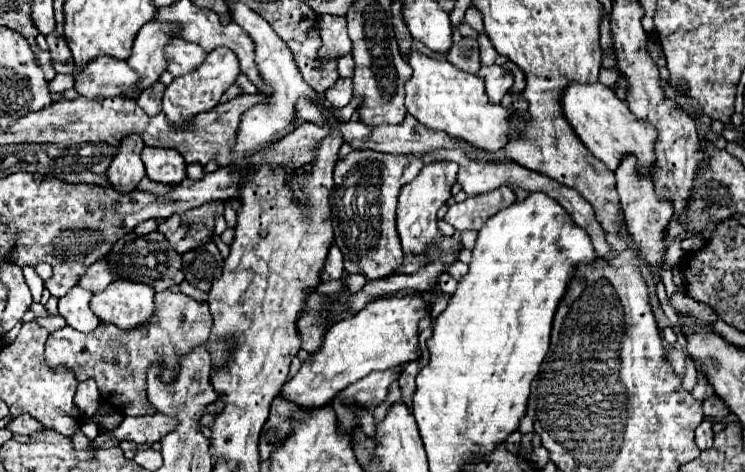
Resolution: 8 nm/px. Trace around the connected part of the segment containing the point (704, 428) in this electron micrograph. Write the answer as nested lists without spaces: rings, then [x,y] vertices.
[[[704,419],[698,429],[696,429],[696,445],[704,451],[704,449],[710,449],[712,447],[712,437],[714,437],[714,431],[712,431],[712,423],[708,419]]]

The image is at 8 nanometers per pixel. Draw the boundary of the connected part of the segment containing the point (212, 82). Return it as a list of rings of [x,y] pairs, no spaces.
[[[216,47],[214,51],[210,51],[206,55],[202,65],[198,65],[188,75],[174,77],[174,81],[166,87],[164,99],[162,99],[162,111],[166,113],[166,119],[174,127],[182,127],[196,113],[214,109],[216,103],[220,101],[222,93],[236,81],[238,73],[240,73],[240,65],[238,65],[238,59],[236,59],[234,51],[228,49],[228,47]]]

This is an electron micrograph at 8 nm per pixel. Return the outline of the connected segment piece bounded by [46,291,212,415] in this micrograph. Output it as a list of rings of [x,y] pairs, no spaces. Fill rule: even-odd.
[[[162,291],[154,297],[156,315],[134,331],[120,331],[112,323],[100,323],[92,333],[80,333],[72,327],[54,331],[46,341],[46,361],[64,365],[74,371],[78,381],[94,379],[102,399],[122,415],[154,415],[154,407],[146,405],[146,373],[148,367],[160,365],[164,381],[172,383],[180,373],[180,359],[194,347],[202,345],[212,331],[212,315],[208,303],[200,303],[184,293]]]

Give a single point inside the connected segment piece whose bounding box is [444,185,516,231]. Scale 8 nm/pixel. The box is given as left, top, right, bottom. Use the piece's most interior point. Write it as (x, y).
(469, 214)

